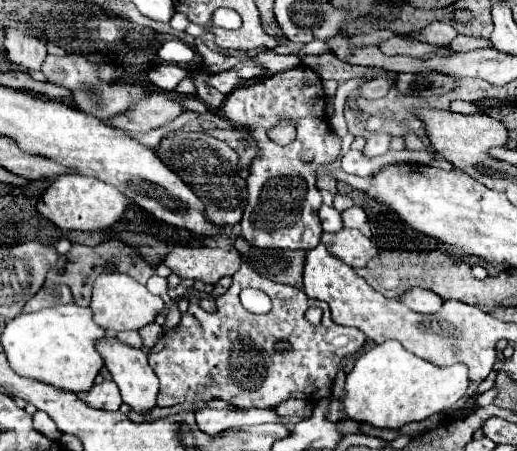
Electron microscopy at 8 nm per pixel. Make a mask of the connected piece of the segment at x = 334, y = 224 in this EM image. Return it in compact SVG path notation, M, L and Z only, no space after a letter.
M326 204L320 208L320 222L322 222L324 232L340 232L344 228L340 212Z

